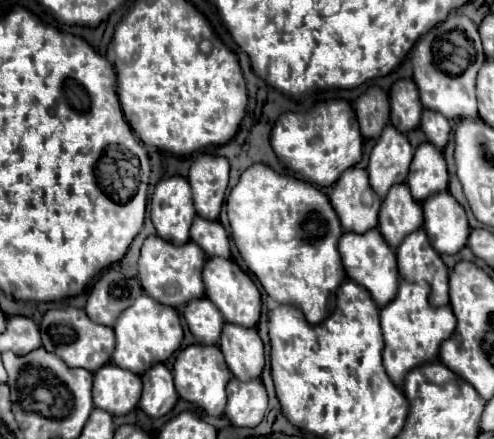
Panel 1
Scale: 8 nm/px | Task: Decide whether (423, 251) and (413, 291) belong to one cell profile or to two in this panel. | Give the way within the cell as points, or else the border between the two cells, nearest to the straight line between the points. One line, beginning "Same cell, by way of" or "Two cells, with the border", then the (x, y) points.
Two cells, with the border (401, 278), (413, 282), (425, 281), (427, 284), (429, 284), (430, 303), (434, 307), (450, 305)

